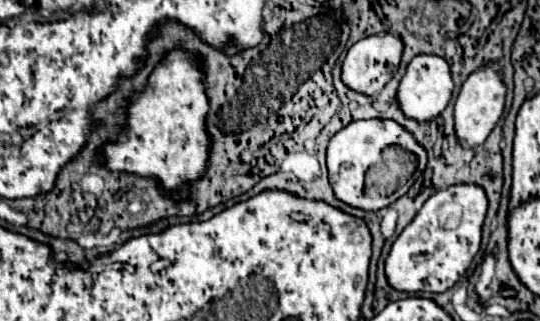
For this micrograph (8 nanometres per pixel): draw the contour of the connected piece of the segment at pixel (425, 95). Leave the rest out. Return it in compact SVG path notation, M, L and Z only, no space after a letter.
M419 54L409 62L407 72L399 82L397 104L401 106L401 110L407 118L413 118L417 122L429 122L445 110L445 106L451 100L451 92L453 92L453 80L451 80L449 64L439 56Z

